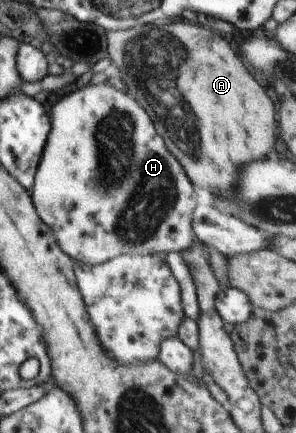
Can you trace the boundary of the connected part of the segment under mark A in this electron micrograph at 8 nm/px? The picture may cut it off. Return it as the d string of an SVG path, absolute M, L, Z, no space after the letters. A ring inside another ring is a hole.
M178 17L172 22L158 21L126 30L107 31L106 46L127 92L148 113L156 132L165 140L167 149L183 166L192 184L219 197L227 195L235 189L236 173L242 165L273 155L270 152L274 148L278 126L274 102L250 76L230 42L222 36Z

